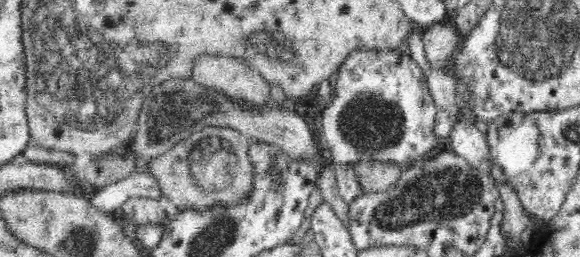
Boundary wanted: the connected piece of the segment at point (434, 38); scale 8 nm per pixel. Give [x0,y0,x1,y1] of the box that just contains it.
[423,18,464,78]

